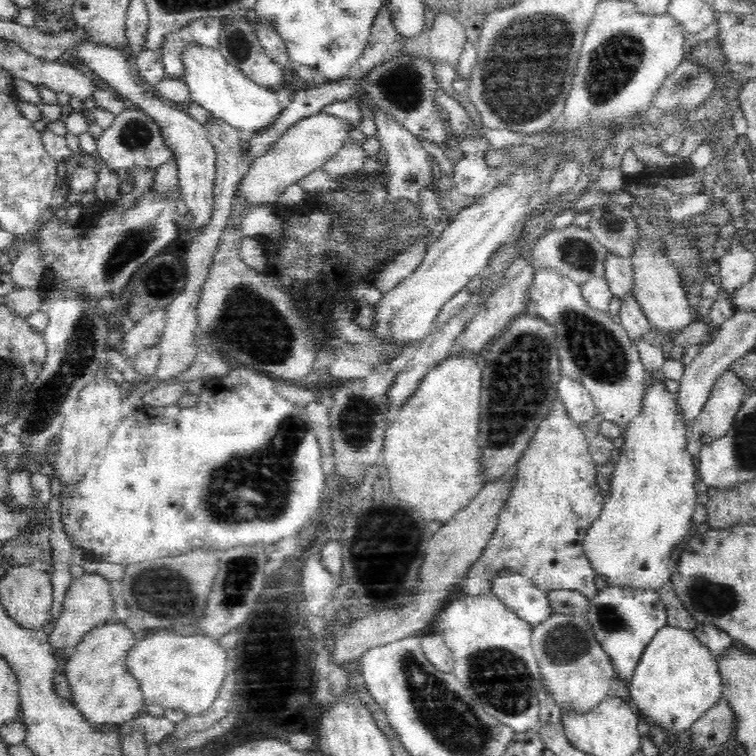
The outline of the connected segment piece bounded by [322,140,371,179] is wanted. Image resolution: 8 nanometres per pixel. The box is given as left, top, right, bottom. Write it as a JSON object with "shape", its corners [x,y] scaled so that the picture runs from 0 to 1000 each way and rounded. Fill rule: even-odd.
{"shape":[[[460,185],[447,204],[442,204],[439,209],[434,209],[427,220],[429,228],[434,229],[440,237],[447,231],[460,231],[479,226],[491,218],[491,213],[485,209],[484,201],[479,197],[479,192],[467,185]]]}

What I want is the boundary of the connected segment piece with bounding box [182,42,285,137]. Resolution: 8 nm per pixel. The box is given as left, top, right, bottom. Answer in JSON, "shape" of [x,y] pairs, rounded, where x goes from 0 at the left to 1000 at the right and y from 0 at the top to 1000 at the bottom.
{"shape":[[[251,56],[243,65],[243,107],[250,114],[251,128],[288,159],[300,161],[312,172],[319,172],[325,181],[331,181],[357,167],[376,146],[377,140],[368,134],[362,120],[354,120],[353,116],[333,108],[316,90],[304,85],[288,63],[262,61],[258,56]]]}

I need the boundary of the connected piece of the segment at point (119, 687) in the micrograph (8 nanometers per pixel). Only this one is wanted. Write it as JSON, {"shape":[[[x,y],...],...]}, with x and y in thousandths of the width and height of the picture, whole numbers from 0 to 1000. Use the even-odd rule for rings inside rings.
{"shape":[[[149,821],[132,827],[119,833],[111,847],[101,854],[98,865],[82,874],[81,888],[87,893],[87,899],[95,911],[95,931],[106,939],[111,950],[119,956],[151,956],[161,959],[180,950],[180,944],[190,937],[190,919],[177,894],[172,893],[167,882],[167,865],[177,854],[183,836],[177,835],[168,824]]]}

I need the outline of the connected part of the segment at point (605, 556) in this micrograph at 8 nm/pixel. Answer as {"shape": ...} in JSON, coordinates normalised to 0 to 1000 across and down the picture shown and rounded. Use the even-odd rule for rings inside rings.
{"shape":[[[864,497],[854,511],[849,545],[833,556],[821,575],[827,581],[819,608],[813,614],[807,651],[802,656],[794,683],[783,690],[771,717],[774,734],[788,759],[799,762],[804,776],[868,780],[888,769],[889,728],[901,724],[909,710],[918,708],[915,680],[921,669],[921,610],[909,597],[913,566],[903,557],[893,530],[893,521],[880,512],[878,500]]]}

